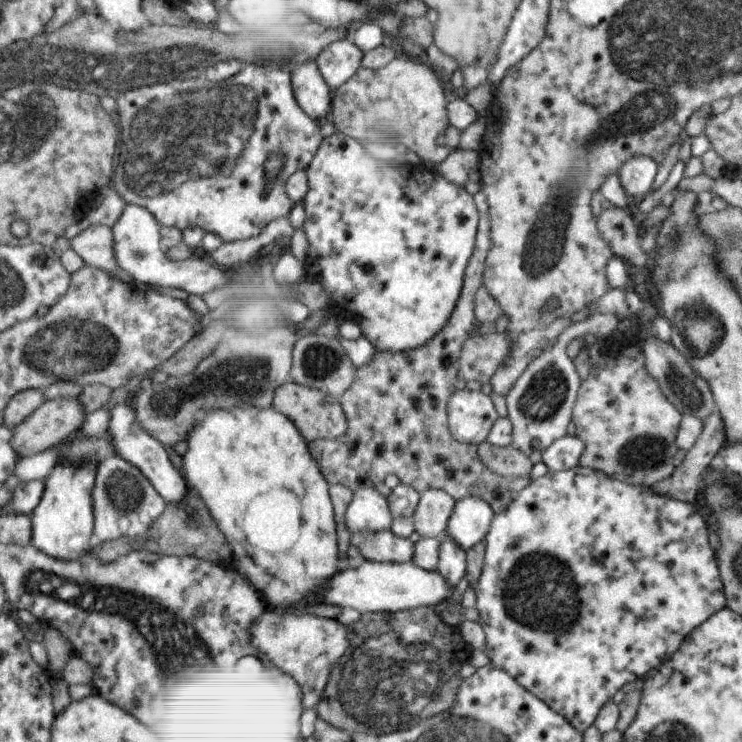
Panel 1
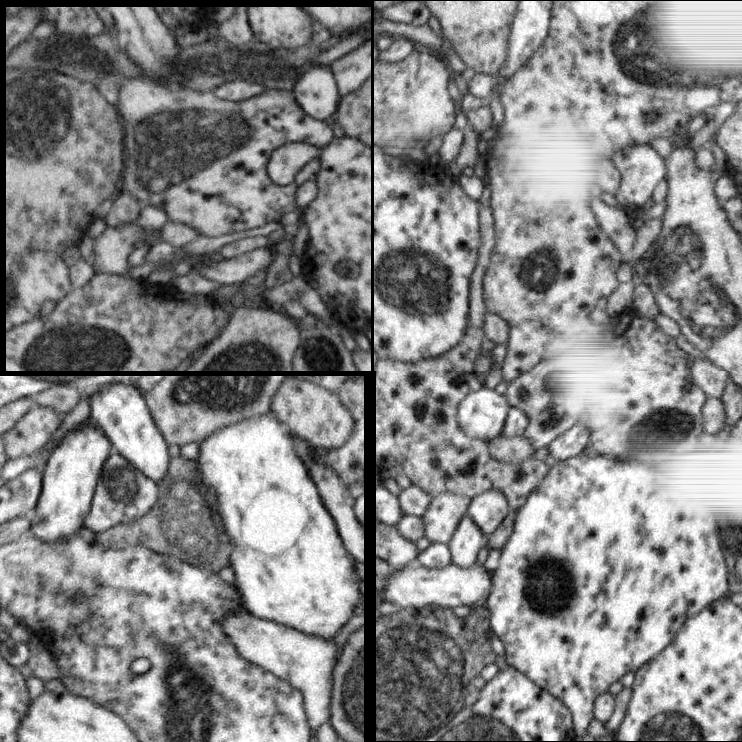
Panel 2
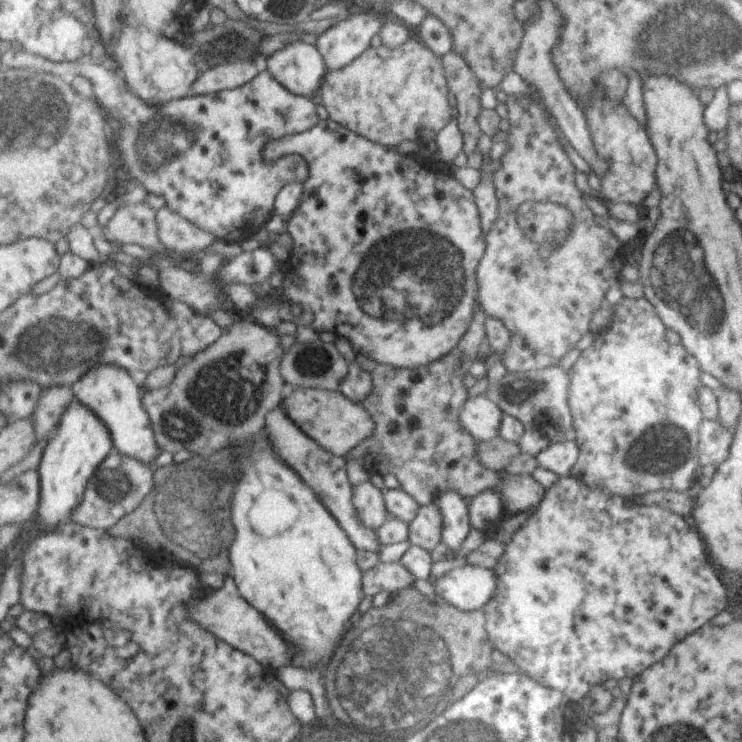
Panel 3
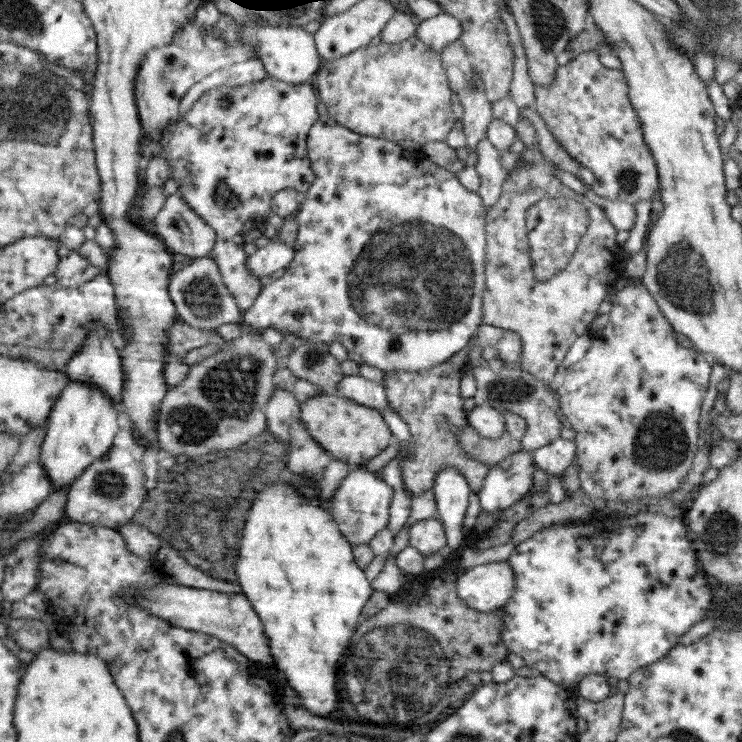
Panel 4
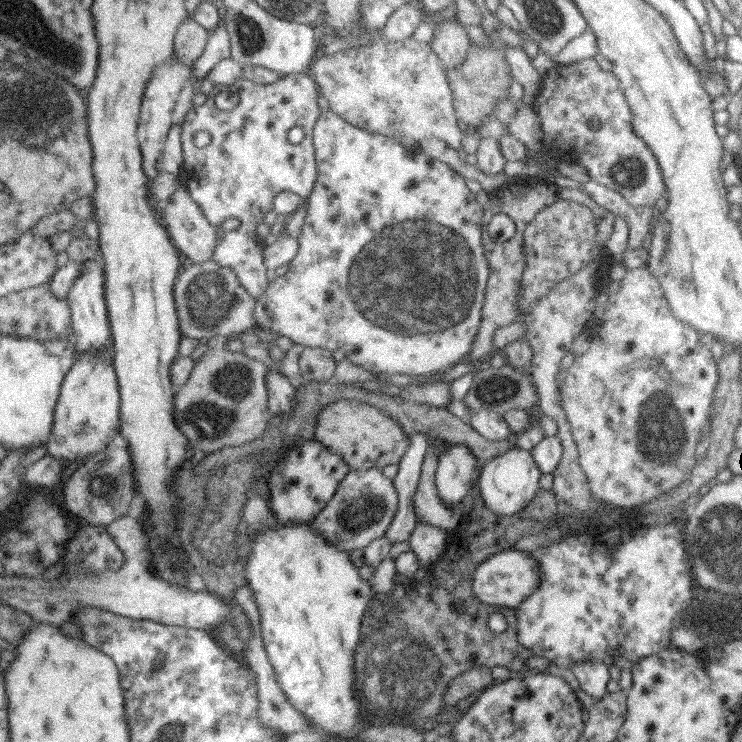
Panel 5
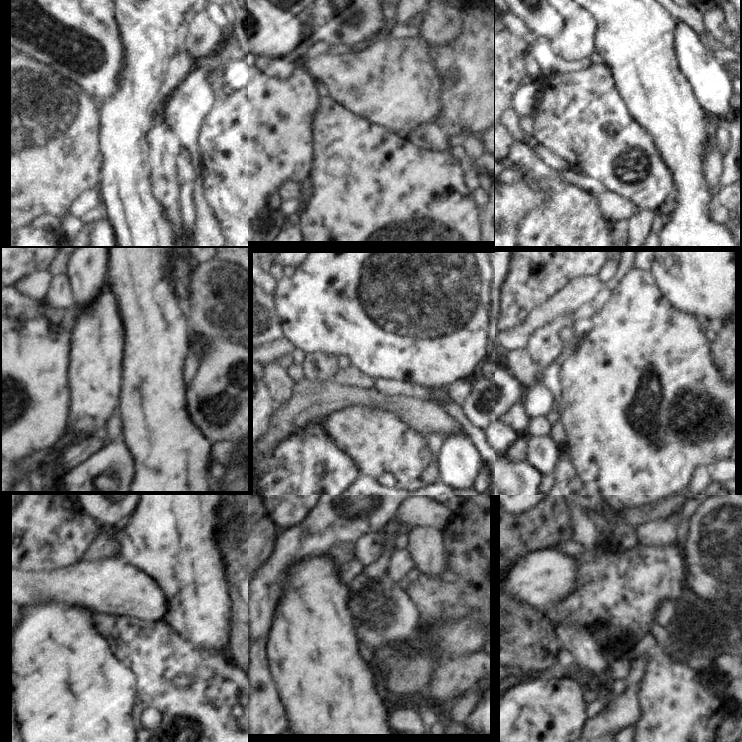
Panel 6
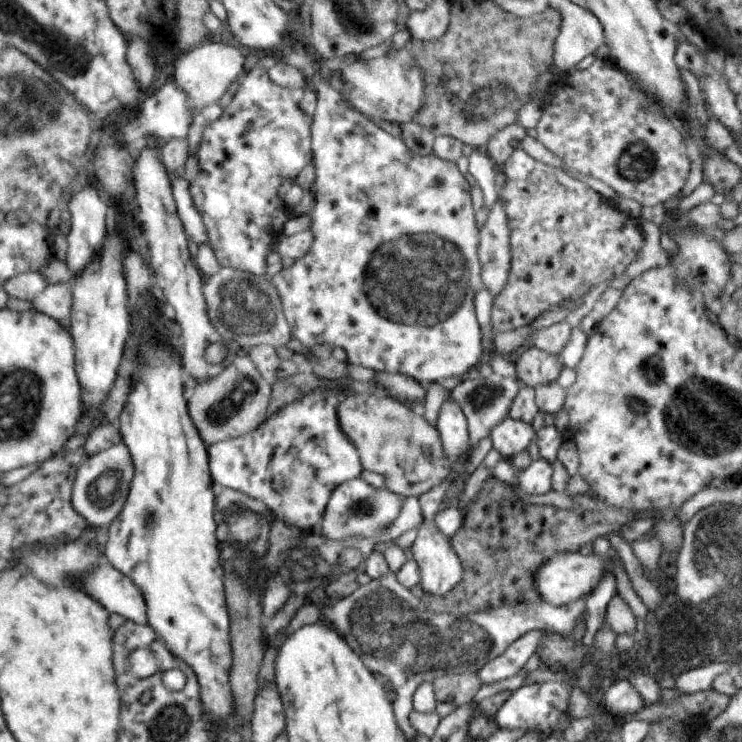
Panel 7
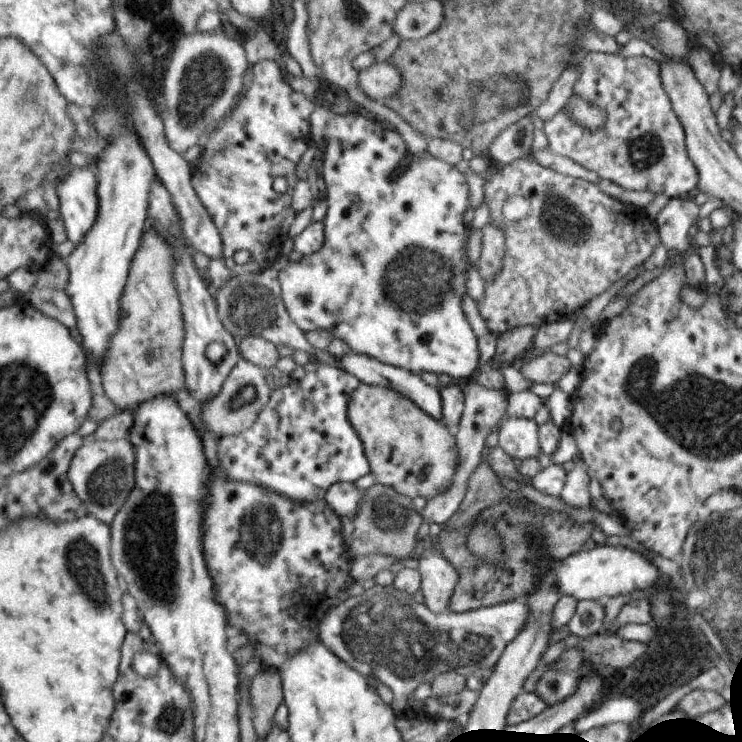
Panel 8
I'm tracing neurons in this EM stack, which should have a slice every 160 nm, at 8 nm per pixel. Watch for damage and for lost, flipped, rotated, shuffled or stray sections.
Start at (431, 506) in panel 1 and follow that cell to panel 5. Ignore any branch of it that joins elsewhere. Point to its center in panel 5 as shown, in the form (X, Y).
(427, 543)

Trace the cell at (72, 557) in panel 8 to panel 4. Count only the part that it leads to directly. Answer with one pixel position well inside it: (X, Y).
(79, 741)

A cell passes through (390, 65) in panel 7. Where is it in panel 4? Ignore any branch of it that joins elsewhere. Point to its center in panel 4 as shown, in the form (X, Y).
(400, 92)

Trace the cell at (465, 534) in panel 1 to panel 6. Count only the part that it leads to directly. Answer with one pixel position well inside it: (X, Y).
(507, 487)

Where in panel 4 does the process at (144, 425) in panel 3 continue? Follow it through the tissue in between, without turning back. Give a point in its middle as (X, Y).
(100, 364)

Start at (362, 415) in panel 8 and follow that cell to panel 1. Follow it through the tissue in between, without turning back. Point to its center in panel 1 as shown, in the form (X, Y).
(320, 417)

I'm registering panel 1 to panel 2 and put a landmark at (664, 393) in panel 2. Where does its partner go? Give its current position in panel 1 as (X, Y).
(653, 412)

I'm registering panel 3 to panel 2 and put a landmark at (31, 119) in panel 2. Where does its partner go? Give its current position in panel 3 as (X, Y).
(23, 123)

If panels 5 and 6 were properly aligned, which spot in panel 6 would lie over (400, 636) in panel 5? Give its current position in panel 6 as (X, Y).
(395, 628)

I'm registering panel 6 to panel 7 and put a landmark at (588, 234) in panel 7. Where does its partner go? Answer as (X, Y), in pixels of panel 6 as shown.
(586, 232)

